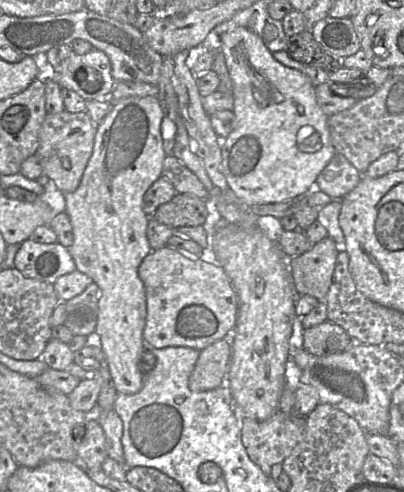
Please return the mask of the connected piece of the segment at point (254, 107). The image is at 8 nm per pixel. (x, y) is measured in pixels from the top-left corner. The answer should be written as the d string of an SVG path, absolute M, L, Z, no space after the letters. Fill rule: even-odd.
M236 27L231 31L221 34L219 43L220 51L225 58L226 66L233 83L232 112L236 119L236 125L233 131L226 138L220 140L222 171L226 177L228 188L231 189L238 198L251 205L280 203L298 196L304 196L314 188L318 175L336 153L336 150L331 143L330 133L327 126L328 116L322 111L316 100L316 84L306 74L276 61L261 37L247 28Z

